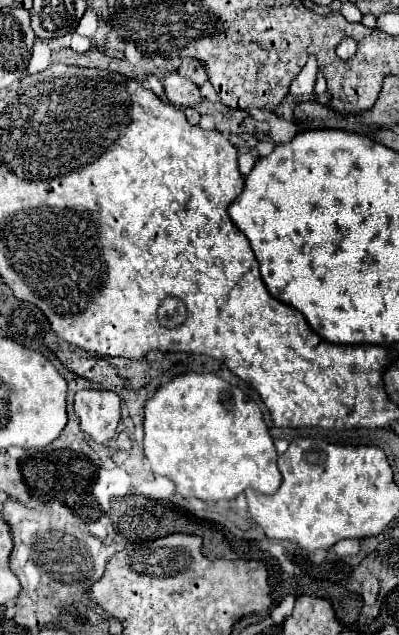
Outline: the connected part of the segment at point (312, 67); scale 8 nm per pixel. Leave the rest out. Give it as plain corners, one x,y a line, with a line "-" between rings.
310,57
305,67
291,83
289,92
296,97
313,94
317,71
318,65
316,59

